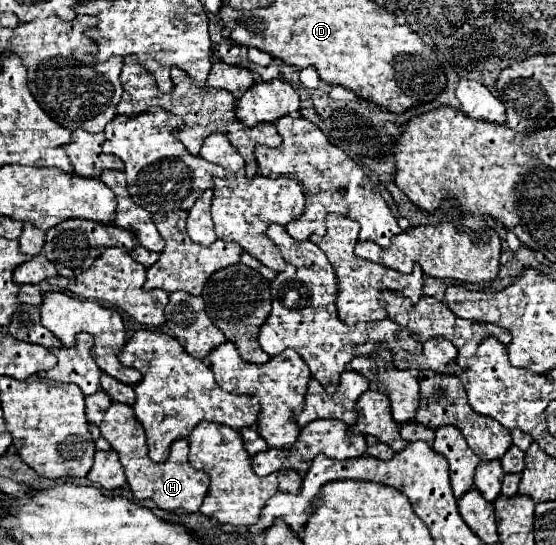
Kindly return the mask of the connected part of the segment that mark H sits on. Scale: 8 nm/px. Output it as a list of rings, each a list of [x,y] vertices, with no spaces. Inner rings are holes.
[[[113,403],[101,425],[101,435],[111,443],[111,447],[117,451],[119,461],[125,469],[127,483],[131,487],[131,493],[135,499],[151,499],[159,509],[165,511],[181,511],[181,513],[197,513],[205,495],[209,493],[209,475],[205,471],[197,471],[189,465],[189,443],[187,439],[179,439],[171,447],[171,455],[165,463],[151,463],[147,459],[147,443],[145,443],[145,431],[143,425],[133,415],[133,407],[123,403]]]

